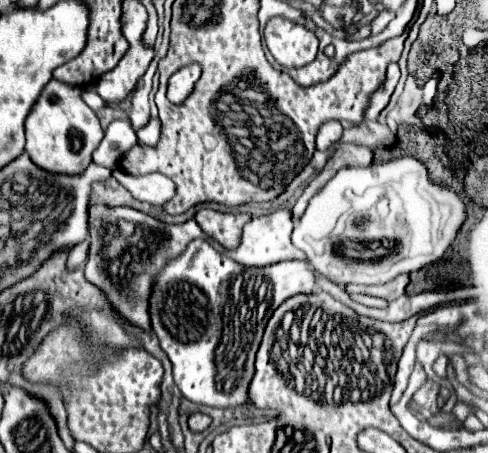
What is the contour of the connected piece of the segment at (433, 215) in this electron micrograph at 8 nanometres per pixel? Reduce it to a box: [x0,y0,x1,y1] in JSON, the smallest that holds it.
[292,156,466,284]

